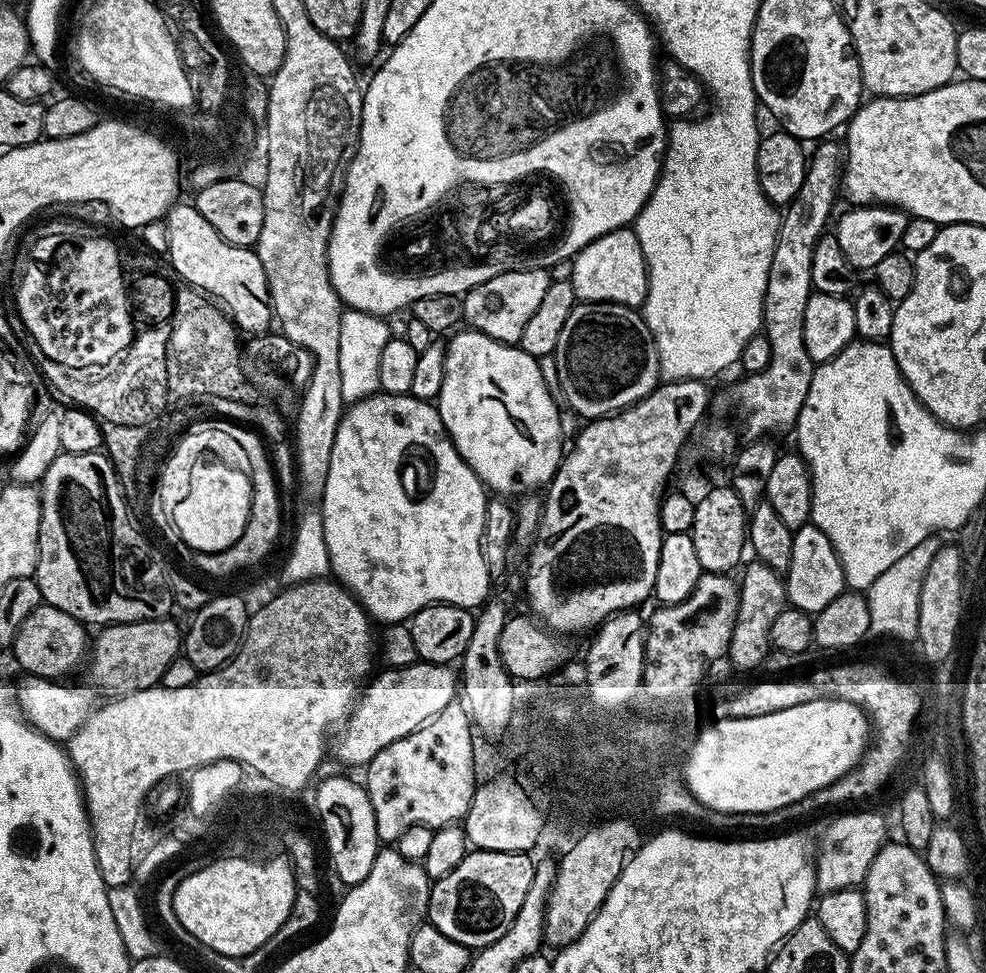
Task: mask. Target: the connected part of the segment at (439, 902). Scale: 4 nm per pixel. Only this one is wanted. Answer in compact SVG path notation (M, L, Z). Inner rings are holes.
M469 851L462 858L462 862L458 862L458 866L450 870L450 874L446 874L431 885L427 919L438 930L442 930L446 938L454 938L454 942L462 942L462 946L470 950L479 950L487 944L498 942L498 938L502 938L502 934L510 930L510 922L518 918L518 910L522 910L522 901L526 899L526 890L530 890L530 882L534 878L536 869L532 858L526 852Z

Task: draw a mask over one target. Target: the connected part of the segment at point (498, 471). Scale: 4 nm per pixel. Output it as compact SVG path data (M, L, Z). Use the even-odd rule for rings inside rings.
M471 330L463 331L464 332L457 331L455 335L451 337L453 340L450 342L447 341L446 344L448 349L448 353L446 354L446 370L444 371L444 377L442 378L442 390L440 391L440 395L438 397L440 415L444 418L444 429L448 431L448 437L452 439L452 445L456 447L460 457L463 458L470 467L472 467L474 474L484 484L485 489L491 490L497 497L500 498L513 498L512 496L516 496L515 498L520 498L525 494L535 493L537 490L543 489L545 486L551 484L552 476L556 472L556 469L560 466L562 459L562 448L560 452L561 405L558 403L557 397L546 386L546 382L542 378L540 361L537 359L537 357L526 354L518 346L499 344L499 342L494 338L490 338L481 332L474 332ZM479 412L480 420L482 423L484 423L484 425L482 425L481 428L472 428L471 420L474 419L475 416L479 414ZM499 420L501 428L495 428L495 426L492 424L498 423Z

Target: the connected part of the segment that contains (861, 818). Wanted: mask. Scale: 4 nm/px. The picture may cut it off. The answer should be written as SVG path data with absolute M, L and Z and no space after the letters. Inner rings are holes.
M848 812L840 816L820 836L820 845L814 848L814 867L816 869L816 886L821 893L837 892L843 888L859 889L870 870L870 862L878 854L878 850L889 839L888 828L884 820L876 812Z

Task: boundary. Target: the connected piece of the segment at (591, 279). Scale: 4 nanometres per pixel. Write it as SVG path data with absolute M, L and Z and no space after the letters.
M619 228L588 240L572 260L572 285L577 301L586 304L621 304L639 309L648 296L648 264L635 231Z

